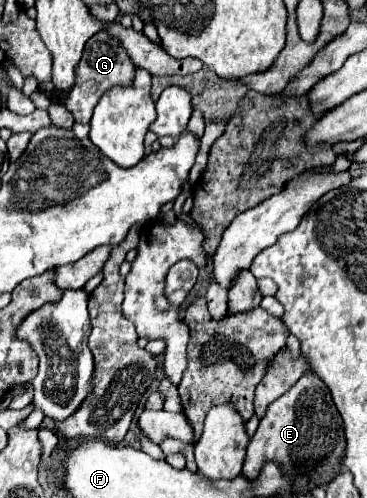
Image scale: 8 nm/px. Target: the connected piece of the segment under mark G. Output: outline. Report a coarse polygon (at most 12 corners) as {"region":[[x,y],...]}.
{"region":[[102,30],[84,48],[66,106],[88,124],[100,96],[136,66]]}

